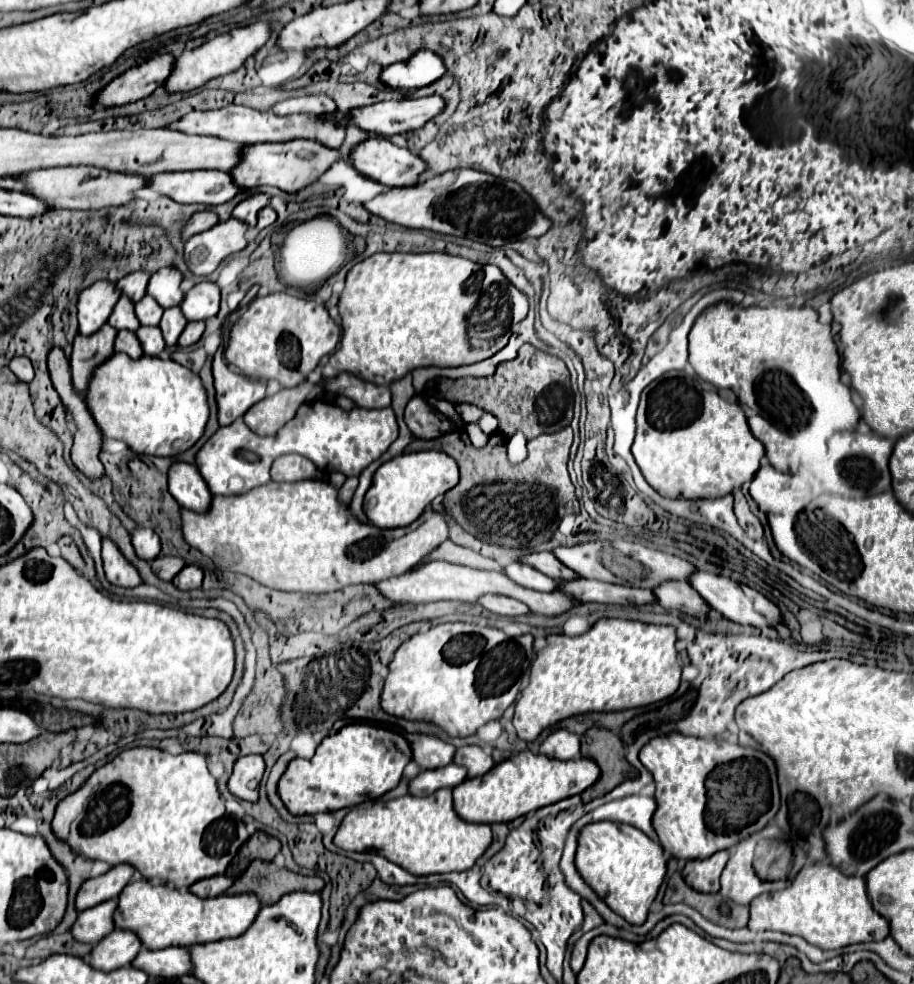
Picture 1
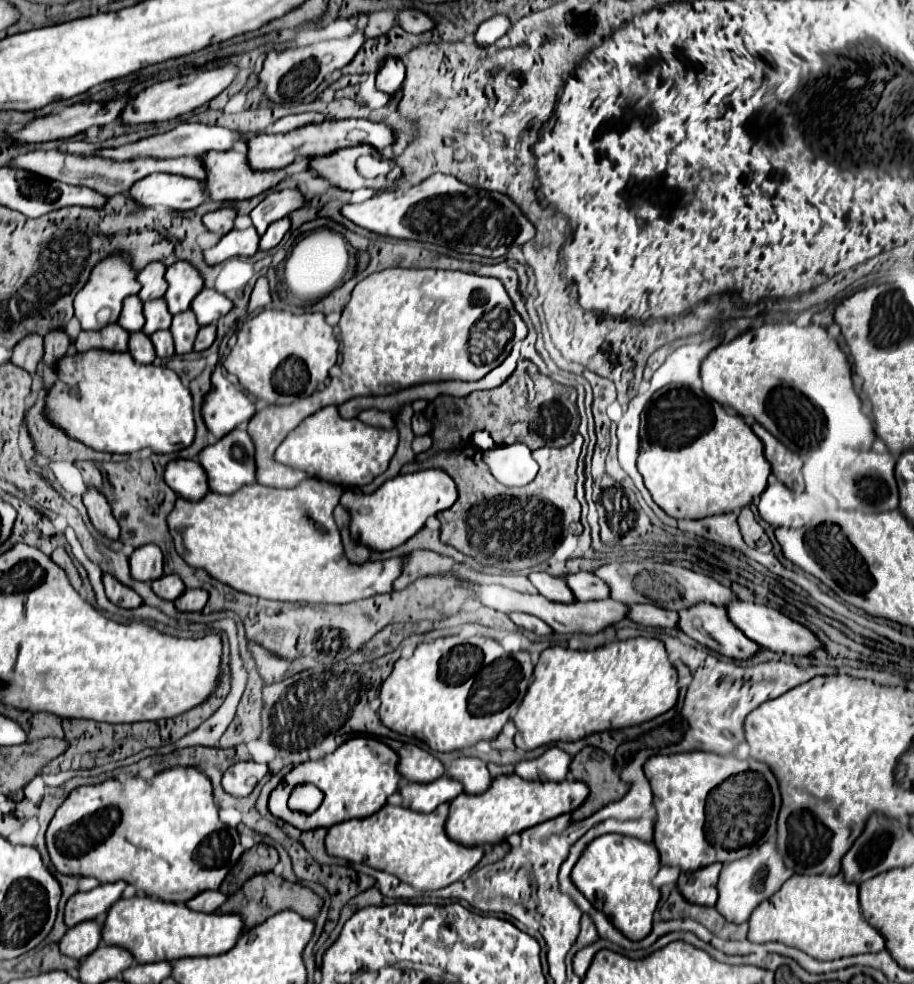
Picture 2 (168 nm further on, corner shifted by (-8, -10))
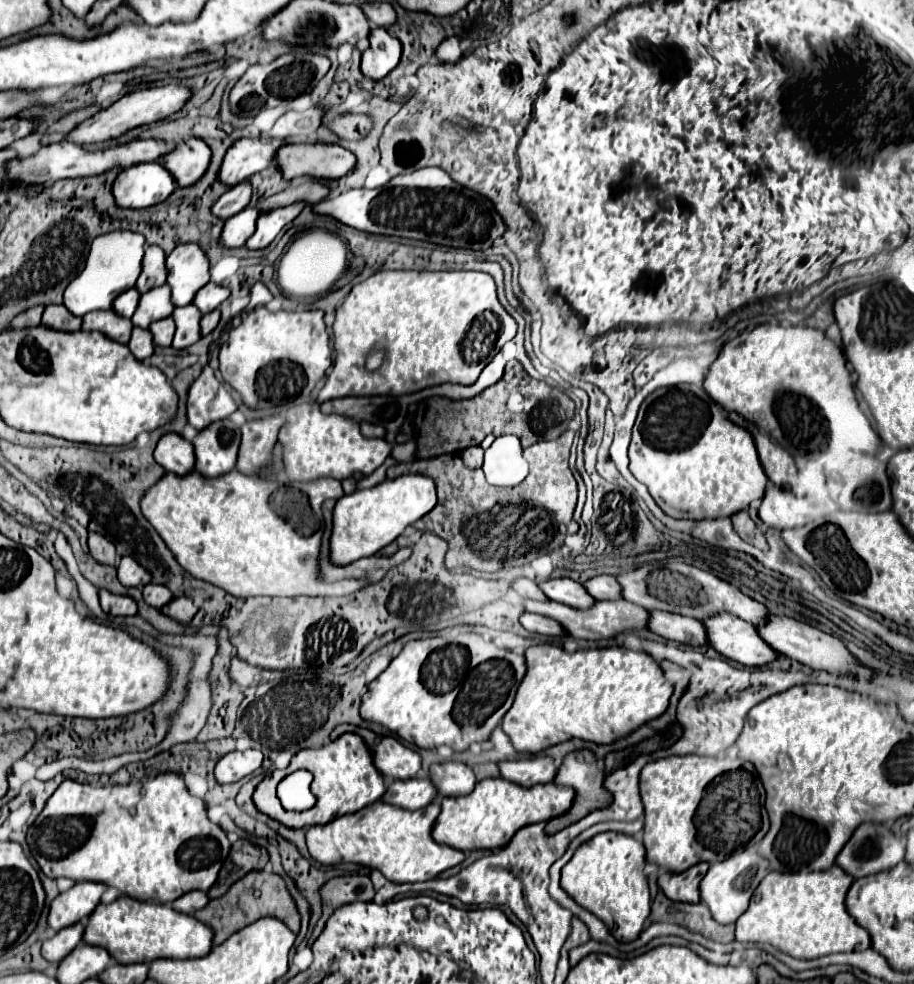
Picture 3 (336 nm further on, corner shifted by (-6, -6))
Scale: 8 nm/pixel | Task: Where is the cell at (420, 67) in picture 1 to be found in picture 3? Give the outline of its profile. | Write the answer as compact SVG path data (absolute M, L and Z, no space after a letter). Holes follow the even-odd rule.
M373 29L369 35L369 49L363 51L361 71L373 81L385 79L401 59L401 43L397 37L389 35L387 29Z

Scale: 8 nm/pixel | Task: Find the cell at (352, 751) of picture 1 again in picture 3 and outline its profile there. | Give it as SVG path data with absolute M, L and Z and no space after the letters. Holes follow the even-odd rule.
M345 733L337 741L331 741L329 745L325 745L323 749L299 751L291 759L291 765L287 769L275 769L271 775L267 775L257 785L257 789L253 793L253 801L255 801L255 805L257 805L257 809L261 813L281 821L285 827L301 829L301 827L311 827L311 825L325 825L325 823L333 821L335 817L361 811L363 807L379 801L383 797L383 793L385 793L383 775L373 765L373 755L371 755L367 743L359 735L355 735L355 733ZM297 769L307 769L315 777L313 785L311 785L311 791L317 797L317 803L315 803L315 807L311 807L309 811L303 811L303 813L285 811L281 807L277 795L275 795L279 781L285 779L289 773L293 773Z

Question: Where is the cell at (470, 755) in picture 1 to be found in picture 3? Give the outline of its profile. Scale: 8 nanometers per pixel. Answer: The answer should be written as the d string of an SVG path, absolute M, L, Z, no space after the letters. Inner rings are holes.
M445 761L431 765L431 777L433 783L437 783L437 789L441 791L441 797L467 795L477 785L475 771L459 761Z

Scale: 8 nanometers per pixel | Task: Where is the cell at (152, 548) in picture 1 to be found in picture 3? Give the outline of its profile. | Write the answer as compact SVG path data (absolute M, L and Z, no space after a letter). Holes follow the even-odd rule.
M129 555L121 559L121 563L117 567L117 575L119 575L119 581L125 583L125 587L147 585L151 581L151 573Z

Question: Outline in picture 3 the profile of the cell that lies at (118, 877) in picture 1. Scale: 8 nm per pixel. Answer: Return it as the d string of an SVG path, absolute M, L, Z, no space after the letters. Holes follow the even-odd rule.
M83 881L75 883L69 891L61 893L49 909L49 927L59 931L77 921L85 921L101 901L107 885Z

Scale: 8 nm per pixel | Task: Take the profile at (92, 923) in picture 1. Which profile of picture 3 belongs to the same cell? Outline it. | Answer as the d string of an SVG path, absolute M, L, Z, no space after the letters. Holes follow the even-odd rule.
M75 923L71 927L61 929L55 937L43 941L43 949L41 949L43 957L51 963L63 961L83 941L83 933L85 933L83 923Z

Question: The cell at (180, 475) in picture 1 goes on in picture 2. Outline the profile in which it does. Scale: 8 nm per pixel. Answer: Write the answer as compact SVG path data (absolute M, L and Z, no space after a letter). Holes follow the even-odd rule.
M173 459L165 467L165 483L181 497L199 501L209 493L207 475L203 467L193 459Z

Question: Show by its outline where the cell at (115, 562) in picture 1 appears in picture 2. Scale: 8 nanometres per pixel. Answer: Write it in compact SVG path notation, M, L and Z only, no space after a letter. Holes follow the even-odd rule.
M103 575L103 585L105 585L105 595L107 595L107 599L109 599L111 603L115 603L117 607L137 609L137 607L143 603L141 597L139 597L133 589L121 585L121 583L119 583L117 579L113 579L111 575Z

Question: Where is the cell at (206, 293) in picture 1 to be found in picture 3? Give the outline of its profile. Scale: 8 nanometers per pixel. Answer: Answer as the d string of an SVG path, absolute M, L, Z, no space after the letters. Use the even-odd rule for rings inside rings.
M207 283L205 287L201 287L201 291L197 291L195 299L193 299L193 305L197 305L197 309L201 313L211 313L215 311L225 299L229 297L229 289L227 287L221 287L221 285L215 285L215 283Z

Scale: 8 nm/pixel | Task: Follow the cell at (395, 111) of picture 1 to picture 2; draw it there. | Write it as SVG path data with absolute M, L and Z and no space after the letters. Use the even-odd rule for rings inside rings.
M345 119L345 121L323 121L321 125L307 125L295 129L287 135L255 135L247 141L247 159L257 167L257 171L277 171L279 167L287 167L295 161L295 157L315 157L315 155L331 155L343 147L355 147L359 143L367 143L371 147L383 149L393 143L391 129L381 123L373 123L367 119Z

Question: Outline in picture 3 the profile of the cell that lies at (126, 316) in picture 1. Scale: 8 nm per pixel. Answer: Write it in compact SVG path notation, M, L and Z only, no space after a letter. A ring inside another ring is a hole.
M137 289L125 291L125 295L119 295L119 297L115 299L113 311L115 311L117 315L121 315L121 317L131 319L133 313L135 313L135 309L137 309L137 305L139 305L139 297L141 297L141 295L139 295Z

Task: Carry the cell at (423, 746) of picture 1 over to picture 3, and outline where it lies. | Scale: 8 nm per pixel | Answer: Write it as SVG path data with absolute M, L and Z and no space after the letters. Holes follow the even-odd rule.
M341 725L331 733L331 739L343 735L345 731L357 733L363 739L367 739L369 749L373 751L373 761L377 763L377 769L381 769L383 775L393 779L413 779L421 771L421 755L405 745L401 745L395 737L377 737L369 729L359 729L353 725Z

